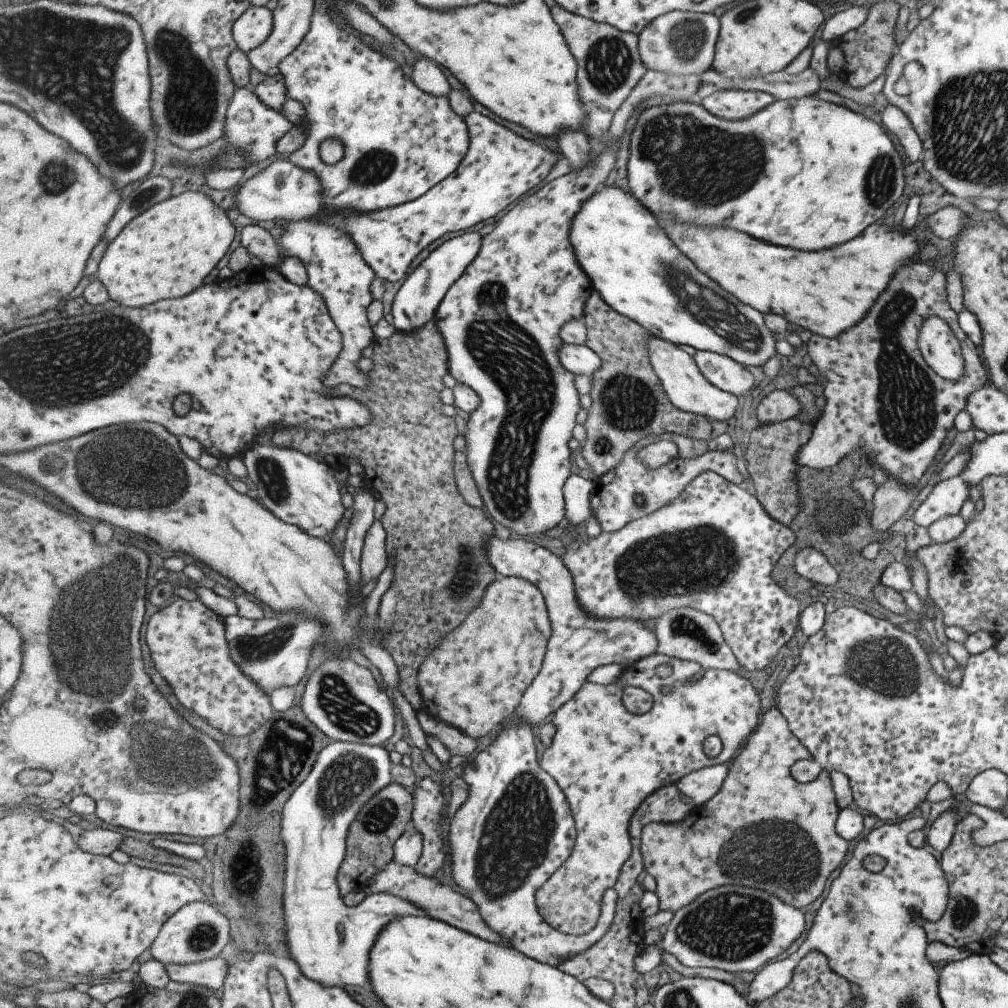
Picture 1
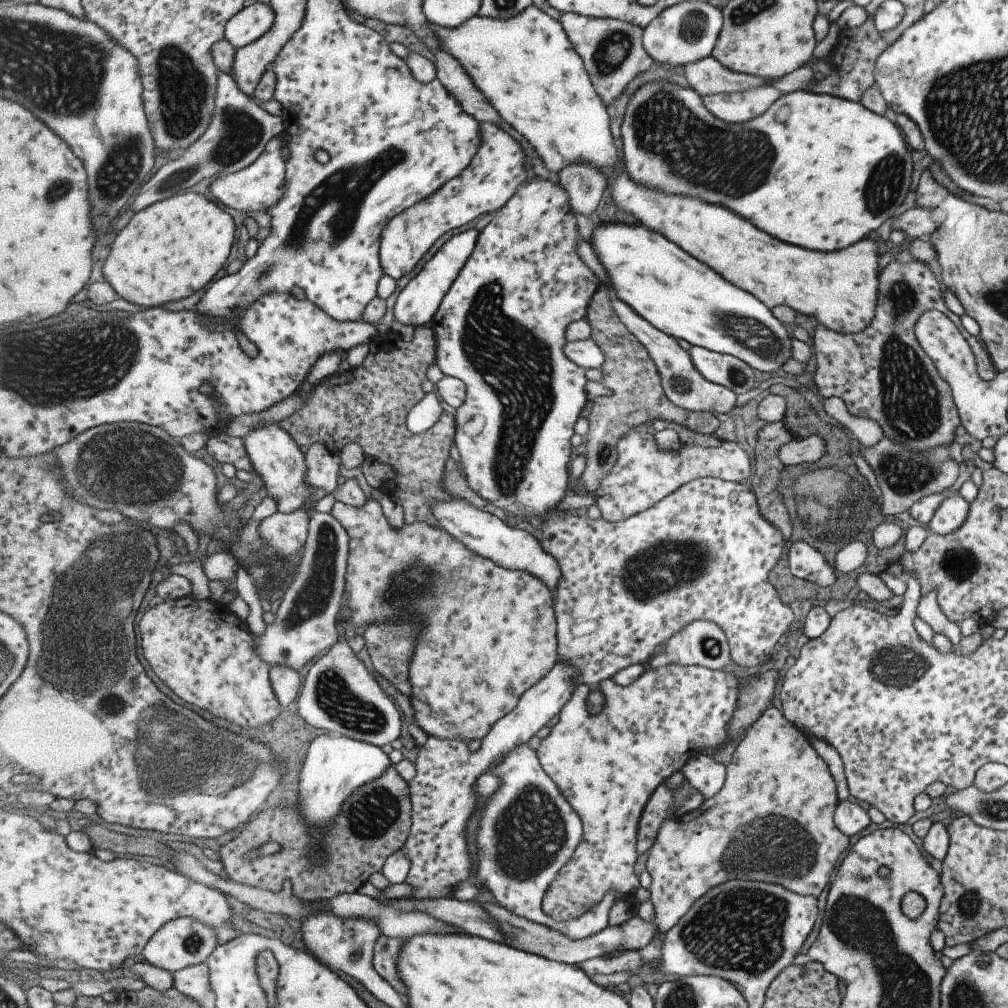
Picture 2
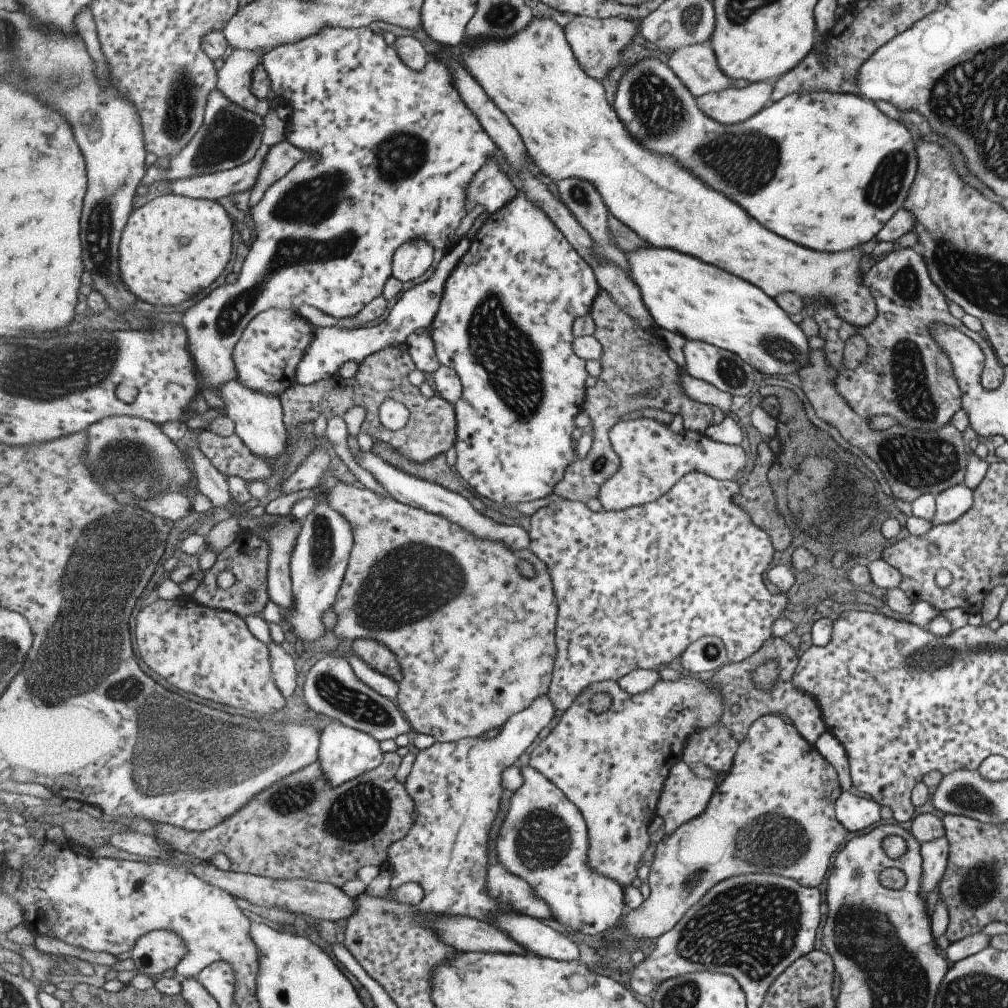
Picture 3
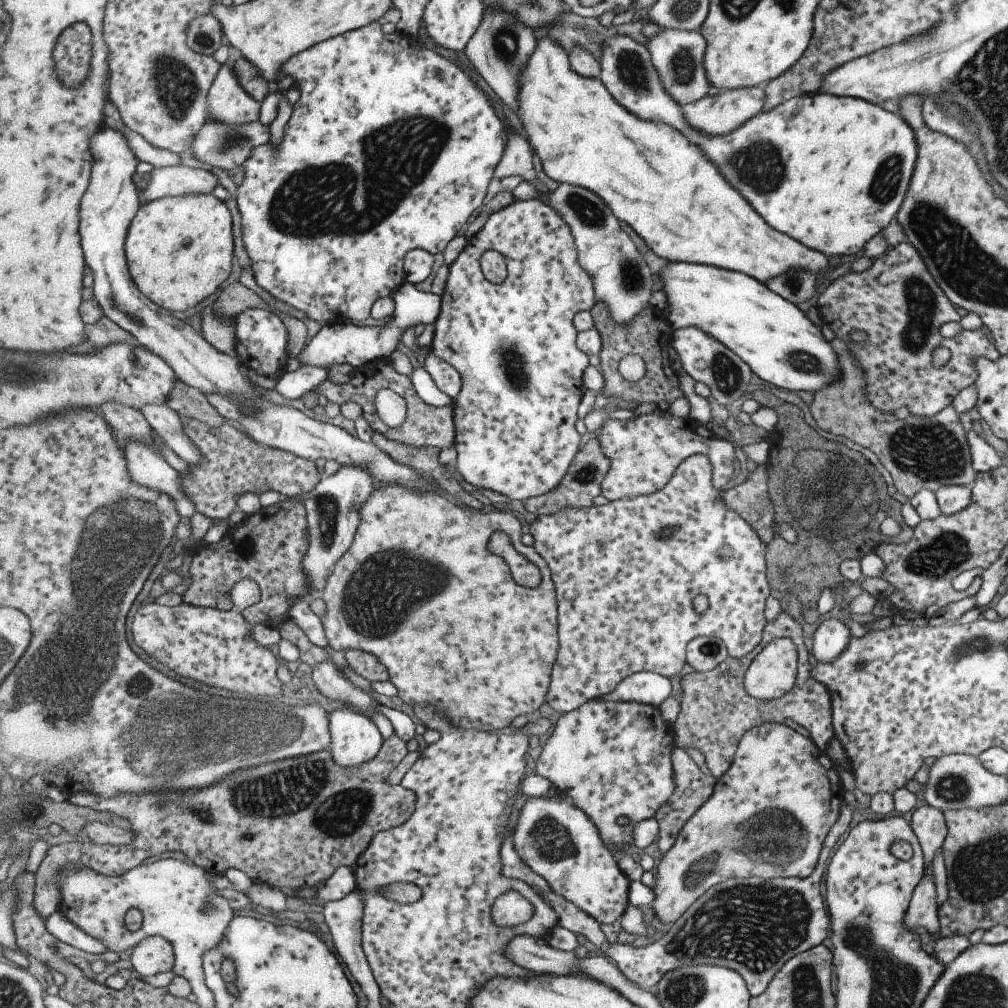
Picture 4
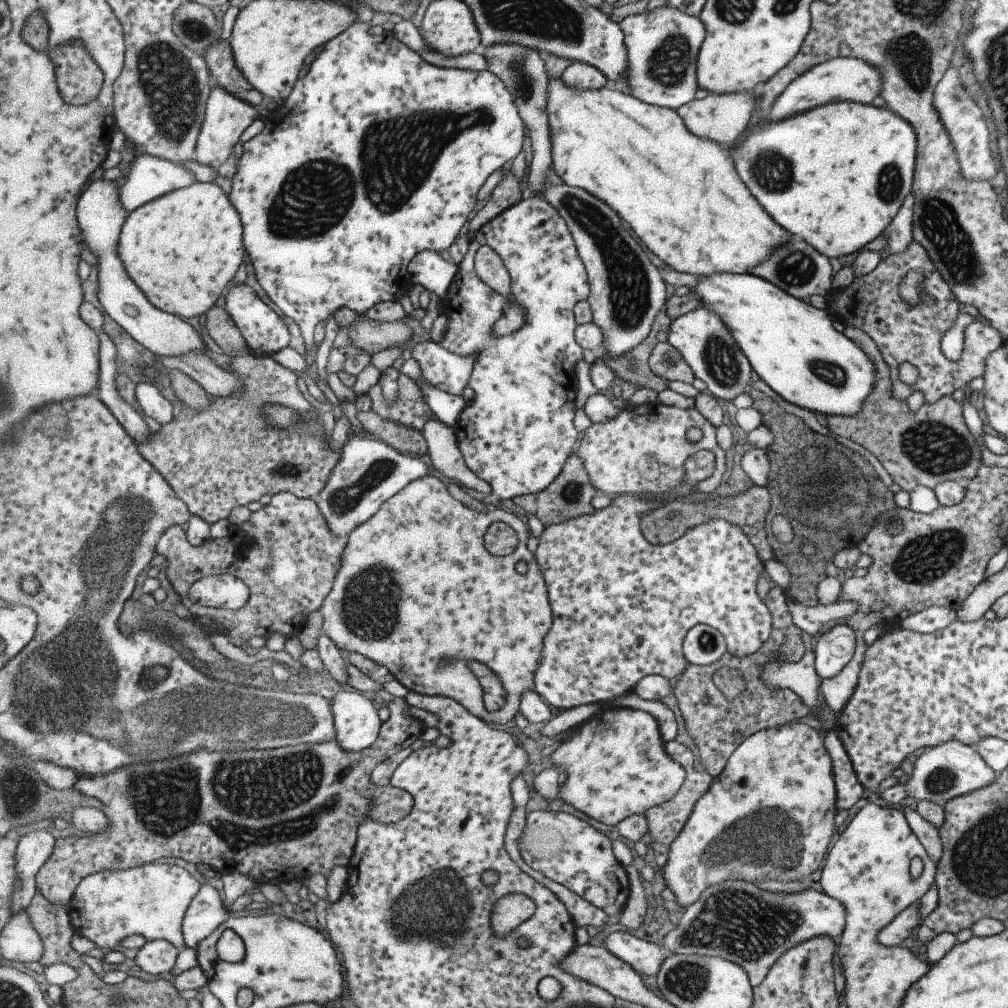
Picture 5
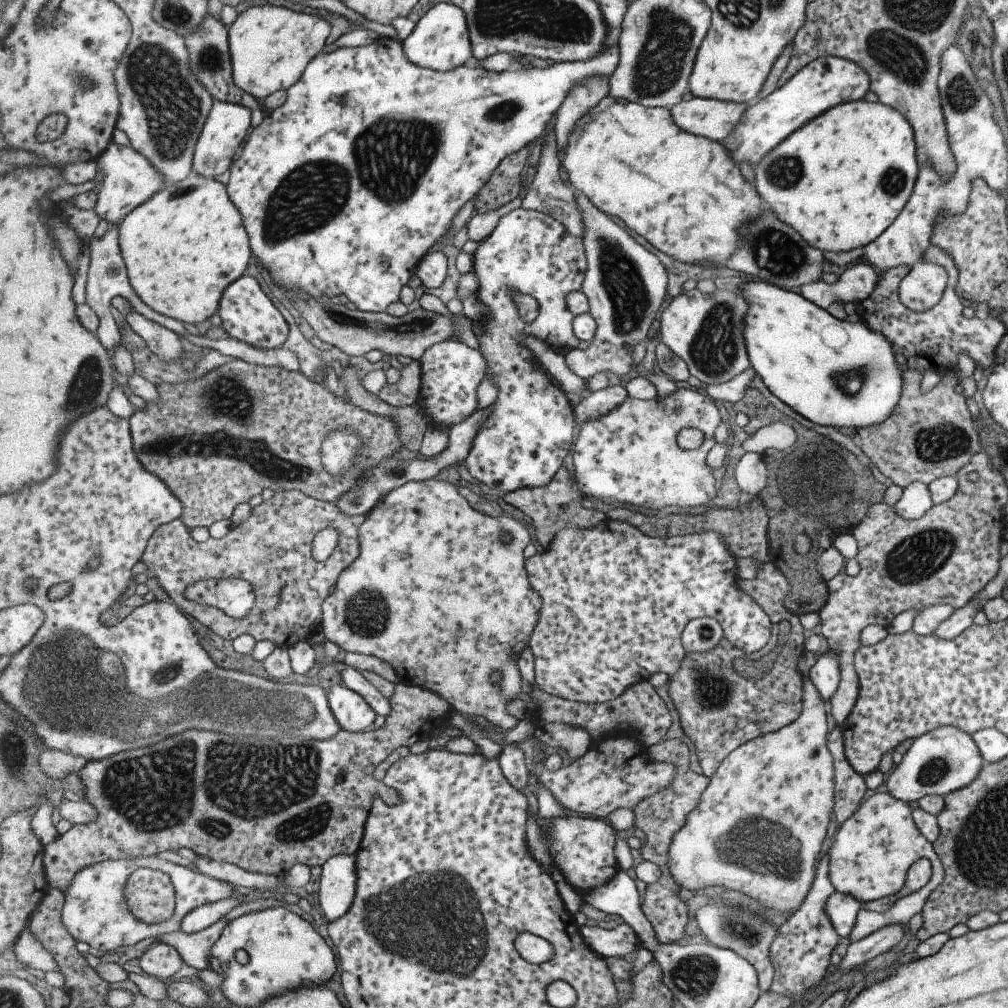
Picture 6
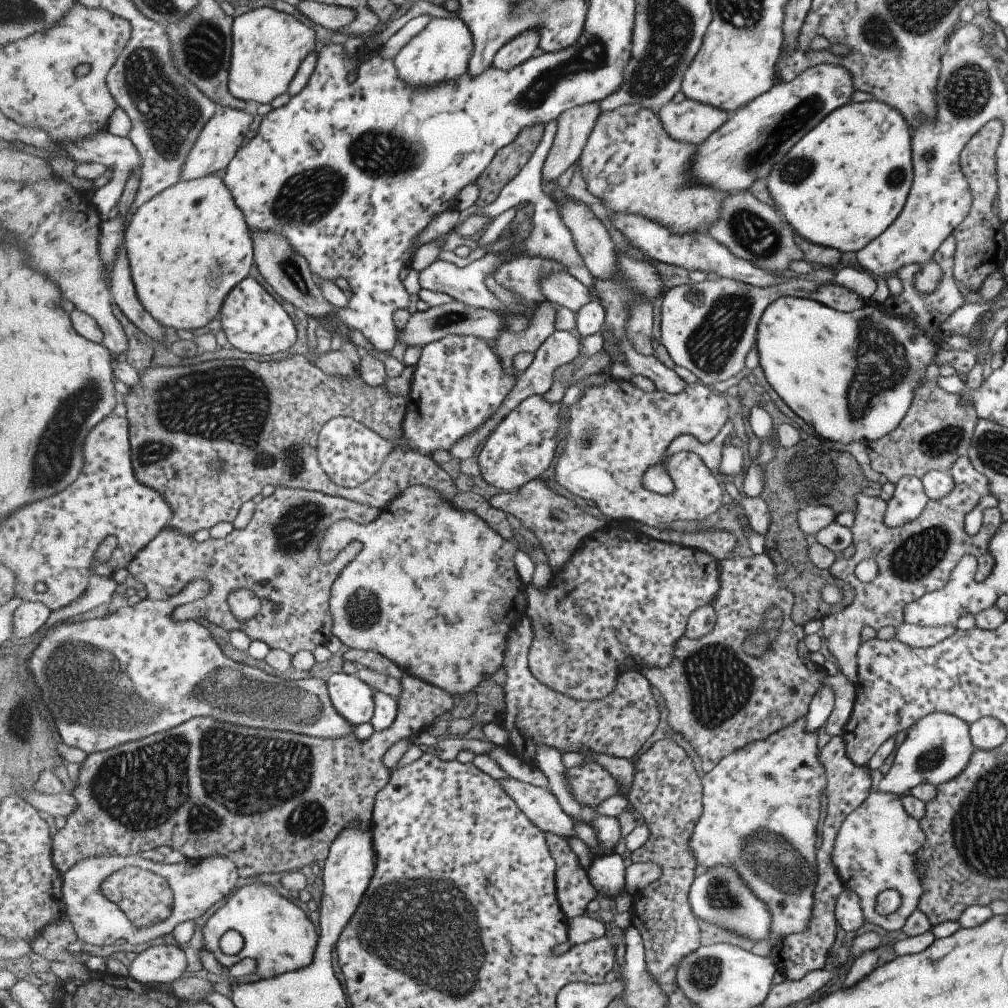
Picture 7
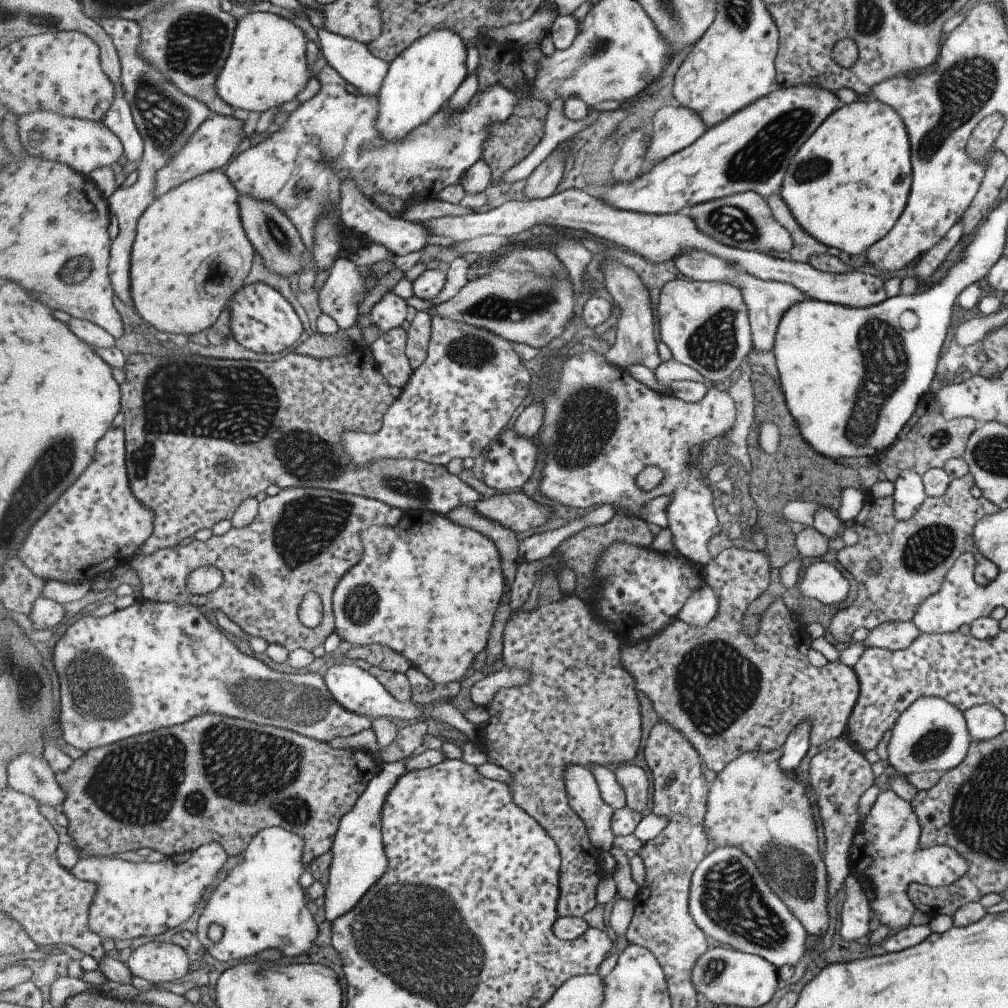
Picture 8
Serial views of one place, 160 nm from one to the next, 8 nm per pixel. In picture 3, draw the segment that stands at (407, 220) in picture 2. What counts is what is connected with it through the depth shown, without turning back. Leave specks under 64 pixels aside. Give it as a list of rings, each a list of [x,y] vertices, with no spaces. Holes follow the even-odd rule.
[[[493,158],[474,176],[468,186],[468,210],[481,204],[485,210],[495,214],[508,205],[518,193],[513,180],[505,172],[501,172],[499,162]],[[417,239],[401,245],[393,257],[392,275],[401,282],[421,278],[435,262],[435,249],[427,239]]]

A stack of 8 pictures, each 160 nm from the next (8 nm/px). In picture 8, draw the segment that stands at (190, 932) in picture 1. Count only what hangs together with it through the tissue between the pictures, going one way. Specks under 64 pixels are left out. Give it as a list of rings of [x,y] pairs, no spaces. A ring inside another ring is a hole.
[[[157,941],[136,949],[127,964],[135,977],[151,983],[171,983],[173,980],[181,980],[191,966],[185,948]]]

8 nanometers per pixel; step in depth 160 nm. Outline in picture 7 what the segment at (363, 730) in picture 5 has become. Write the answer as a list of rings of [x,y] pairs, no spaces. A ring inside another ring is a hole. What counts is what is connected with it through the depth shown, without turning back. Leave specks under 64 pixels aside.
[[[340,672],[330,676],[329,695],[333,705],[354,727],[371,723],[376,710],[376,690],[355,674]]]

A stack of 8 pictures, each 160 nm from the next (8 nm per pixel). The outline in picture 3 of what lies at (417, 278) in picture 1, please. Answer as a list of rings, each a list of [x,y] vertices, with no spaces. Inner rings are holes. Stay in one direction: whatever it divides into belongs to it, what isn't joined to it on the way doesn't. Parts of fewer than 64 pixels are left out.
[[[463,236],[461,240],[445,251],[438,262],[434,273],[425,281],[407,289],[394,304],[388,317],[374,327],[356,329],[335,327],[317,327],[316,336],[309,346],[297,369],[297,384],[312,385],[323,379],[337,375],[339,368],[352,360],[361,364],[367,357],[379,353],[380,350],[404,345],[415,330],[430,329],[440,312],[440,304],[444,297],[444,288],[448,284],[451,273],[460,265],[461,259],[469,252],[472,240]]]

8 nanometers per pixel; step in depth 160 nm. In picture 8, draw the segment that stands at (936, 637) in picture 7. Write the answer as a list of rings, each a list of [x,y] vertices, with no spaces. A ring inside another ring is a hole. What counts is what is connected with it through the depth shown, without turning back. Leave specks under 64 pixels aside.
[[[892,621],[868,630],[868,636],[863,640],[863,644],[865,649],[876,647],[897,651],[910,646],[919,634],[913,622]]]

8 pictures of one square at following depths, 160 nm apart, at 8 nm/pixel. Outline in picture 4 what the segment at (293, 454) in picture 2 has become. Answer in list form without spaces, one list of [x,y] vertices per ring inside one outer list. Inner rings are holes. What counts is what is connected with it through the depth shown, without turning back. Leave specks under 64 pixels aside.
[[[105,126],[100,128],[92,136],[91,142],[92,154],[95,155],[95,165],[92,166],[92,178],[81,203],[80,210],[80,233],[82,236],[82,246],[85,249],[85,258],[89,263],[89,268],[93,274],[94,296],[101,305],[104,314],[113,322],[116,322],[121,328],[130,332],[144,347],[151,349],[155,354],[164,358],[176,372],[179,380],[203,391],[206,395],[211,393],[223,395],[238,403],[240,410],[245,414],[250,414],[250,409],[255,409],[255,405],[250,405],[263,396],[271,400],[271,390],[265,390],[255,384],[251,379],[242,373],[239,359],[223,354],[217,350],[199,331],[191,328],[183,319],[175,318],[165,307],[157,306],[137,285],[132,277],[128,260],[126,258],[125,243],[128,237],[128,230],[132,225],[133,219],[141,210],[141,200],[137,197],[137,184],[133,180],[139,164],[138,156],[131,148],[128,136],[119,129]]]

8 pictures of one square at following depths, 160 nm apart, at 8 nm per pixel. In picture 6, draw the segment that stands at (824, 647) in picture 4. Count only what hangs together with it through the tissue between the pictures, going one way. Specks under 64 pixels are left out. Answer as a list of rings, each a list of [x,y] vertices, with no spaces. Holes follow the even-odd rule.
[[[829,649],[815,660],[813,666],[807,670],[807,678],[819,694],[819,702],[829,702],[835,694],[839,683],[839,666],[837,666],[837,652]]]

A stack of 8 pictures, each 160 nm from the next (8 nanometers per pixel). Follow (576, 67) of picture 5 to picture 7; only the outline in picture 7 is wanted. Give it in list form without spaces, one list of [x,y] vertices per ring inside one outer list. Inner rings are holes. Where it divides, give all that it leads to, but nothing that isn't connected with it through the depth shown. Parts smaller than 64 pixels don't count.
[[[599,103],[577,106],[561,114],[559,130],[542,171],[542,179],[547,188],[554,185],[559,176],[563,176],[577,160],[581,159],[600,115]]]

